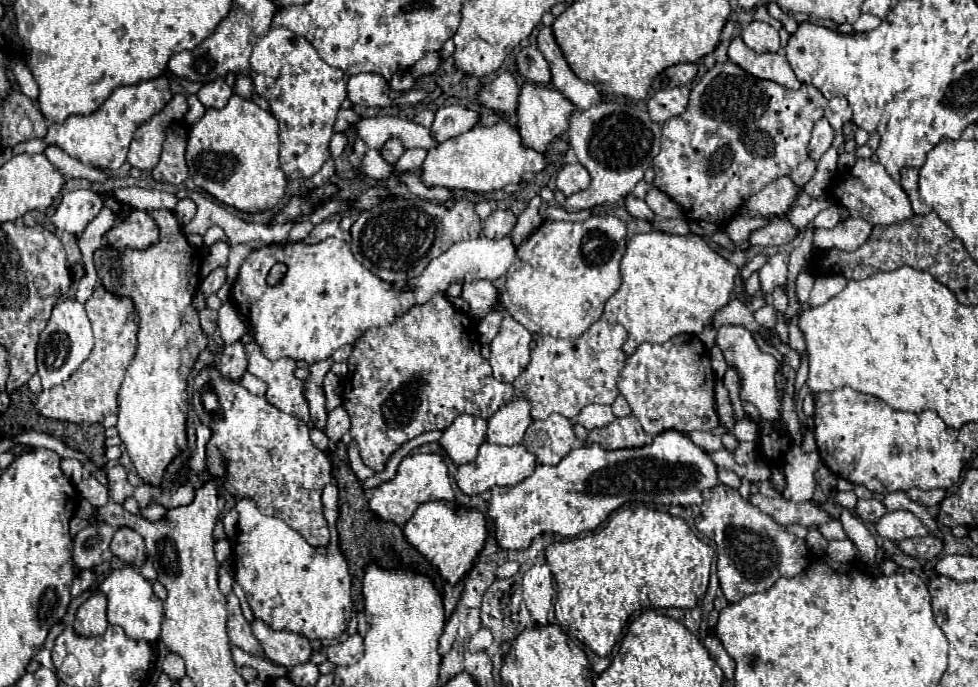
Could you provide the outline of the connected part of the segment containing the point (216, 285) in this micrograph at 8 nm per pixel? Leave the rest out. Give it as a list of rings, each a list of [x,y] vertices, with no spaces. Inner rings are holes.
[[[218,267],[218,269],[214,269],[204,281],[202,281],[202,291],[206,293],[206,295],[212,295],[212,293],[216,293],[222,285],[224,285],[224,281],[226,281],[226,271],[224,271],[224,267]]]

